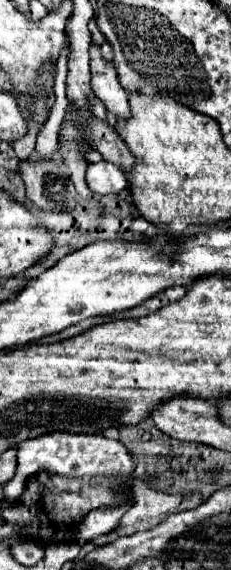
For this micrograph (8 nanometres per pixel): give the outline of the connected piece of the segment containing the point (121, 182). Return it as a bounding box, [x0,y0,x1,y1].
[87,160,127,194]

